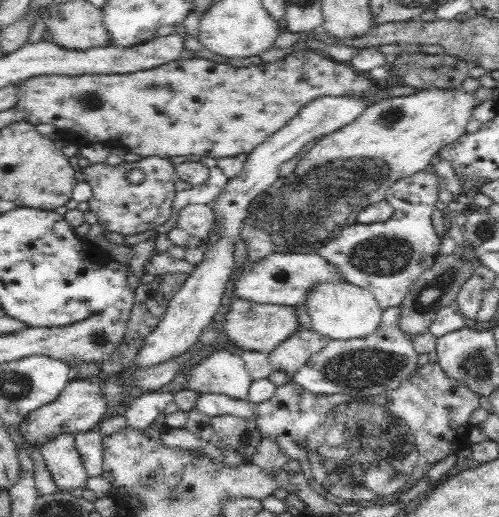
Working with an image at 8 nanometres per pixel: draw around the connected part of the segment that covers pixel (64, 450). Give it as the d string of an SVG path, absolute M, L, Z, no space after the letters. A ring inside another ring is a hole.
M61 433L53 437L51 441L43 443L41 453L57 488L69 491L84 487L87 474L76 448L76 435Z

